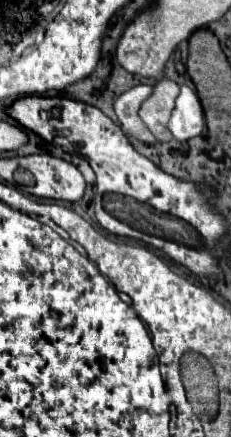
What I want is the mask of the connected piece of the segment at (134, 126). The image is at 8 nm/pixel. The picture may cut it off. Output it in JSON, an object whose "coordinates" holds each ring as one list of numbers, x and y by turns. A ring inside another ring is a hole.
{"coordinates":[[138,84,138,86,130,88,128,92,124,92,114,104,118,122,120,122,120,128,124,130,124,134,132,136,132,138,136,138,140,142,146,142,146,144,154,144,156,138,152,136,149,129,148,132,142,130,147,127,138,115,138,108,152,94,152,90,154,88,148,86,148,84]]}

